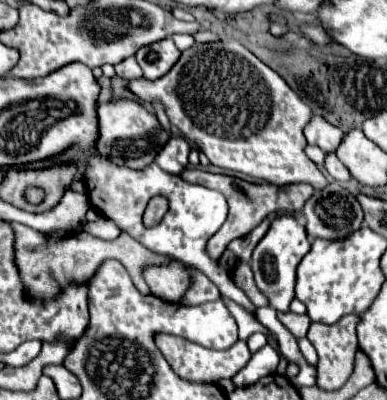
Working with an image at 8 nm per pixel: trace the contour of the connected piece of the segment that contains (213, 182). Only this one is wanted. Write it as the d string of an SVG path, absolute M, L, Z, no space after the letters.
M186 168L180 176L186 182L192 182L192 184L200 184L200 186L206 186L206 188L220 188L220 192L228 200L228 206L230 206L228 218L222 224L222 228L208 242L208 254L214 260L222 256L228 242L248 234L268 214L272 214L272 212L298 212L298 210L302 210L304 202L314 194L314 188L310 184L290 184L290 186L274 186L274 184L266 184L266 182L250 184L250 182L238 180L238 178L230 178L230 176L222 176L222 174L210 174L210 172L202 172L202 170L194 170L194 168Z

